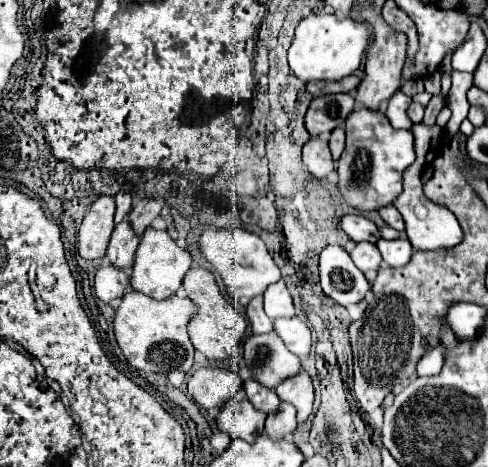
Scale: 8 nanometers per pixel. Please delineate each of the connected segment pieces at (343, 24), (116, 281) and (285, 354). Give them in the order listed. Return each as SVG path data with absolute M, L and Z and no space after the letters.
M311 15L305 17L297 29L289 47L289 67L301 81L339 81L353 75L369 43L369 27L351 17L339 19L337 15Z
M103 263L95 275L95 293L103 303L115 303L125 295L129 277L123 269L113 267L111 263Z
M275 331L267 335L247 337L245 365L253 371L253 379L265 387L275 387L301 369L299 357L285 347Z

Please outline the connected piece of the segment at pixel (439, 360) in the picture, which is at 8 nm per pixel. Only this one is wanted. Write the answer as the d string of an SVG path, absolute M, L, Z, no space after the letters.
M443 347L429 349L417 363L417 375L437 375L443 367Z

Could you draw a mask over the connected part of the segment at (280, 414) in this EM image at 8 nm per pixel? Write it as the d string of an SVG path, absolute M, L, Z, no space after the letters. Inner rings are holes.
M281 401L277 411L269 413L265 421L265 433L271 435L271 439L283 439L285 435L291 435L295 427L297 427L295 407L285 401Z

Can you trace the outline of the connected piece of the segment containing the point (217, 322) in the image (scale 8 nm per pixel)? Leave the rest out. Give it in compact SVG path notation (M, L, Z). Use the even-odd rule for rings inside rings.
M191 267L187 271L185 279L183 279L183 289L185 289L187 297L197 305L197 313L193 315L193 319L187 325L187 331L189 331L193 347L197 351L201 351L209 361L219 361L219 359L227 359L227 357L235 355L241 337L245 335L247 321L233 309L233 305L241 301L233 299L225 291L223 277L217 272L211 273L211 271L203 269L203 267ZM215 280L217 283L215 283Z

